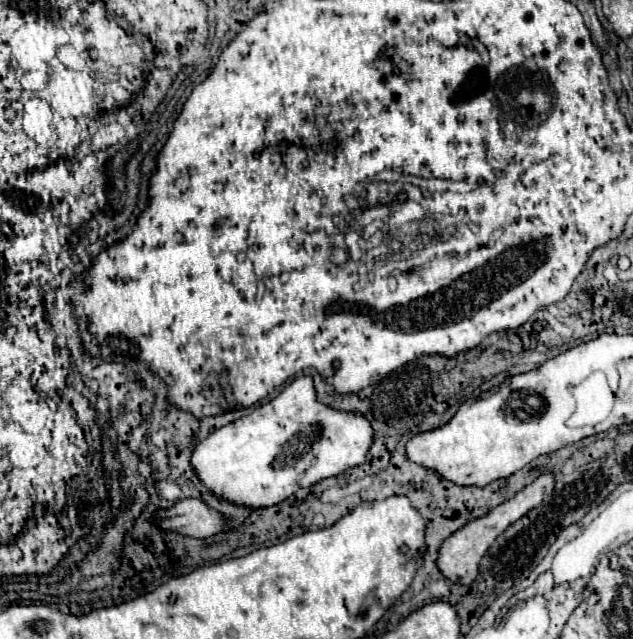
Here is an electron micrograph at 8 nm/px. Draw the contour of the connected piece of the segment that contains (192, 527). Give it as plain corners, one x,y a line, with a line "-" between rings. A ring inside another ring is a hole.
183,499
167,511
157,511
155,523
187,537
213,537
227,531
227,519
199,499

